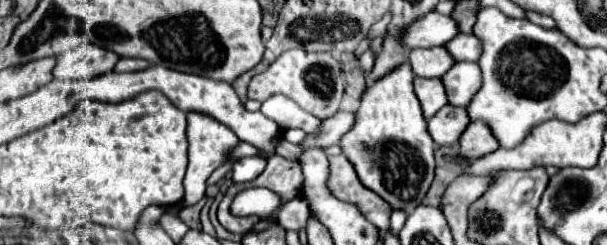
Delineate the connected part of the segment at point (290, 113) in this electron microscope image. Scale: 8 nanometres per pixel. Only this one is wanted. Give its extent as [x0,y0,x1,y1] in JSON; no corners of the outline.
[261,95,321,135]

